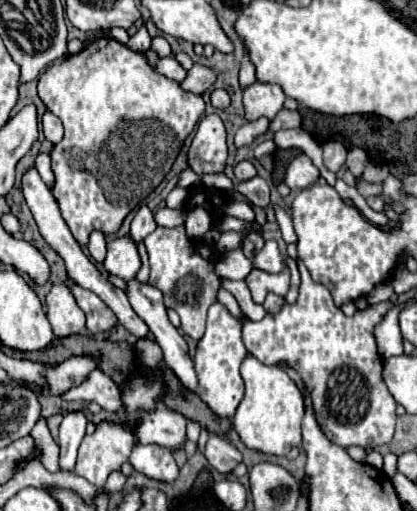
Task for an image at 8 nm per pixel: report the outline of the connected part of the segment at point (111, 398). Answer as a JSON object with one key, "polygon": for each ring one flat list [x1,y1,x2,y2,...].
{"polygon":[[92,371,92,379,88,379,88,383,74,387,72,391,68,391,68,395,62,395,62,399,86,403,96,401,106,411,120,411,124,407,120,387,102,371]]}

